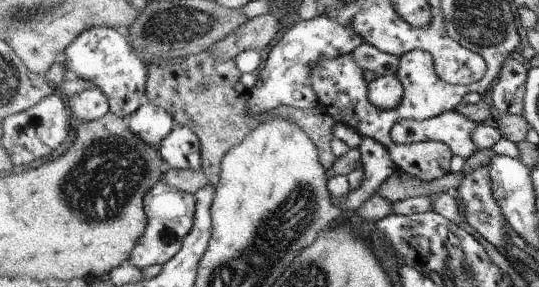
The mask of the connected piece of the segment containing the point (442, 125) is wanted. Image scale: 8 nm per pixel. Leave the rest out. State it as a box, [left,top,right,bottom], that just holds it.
[392,111,477,159]

